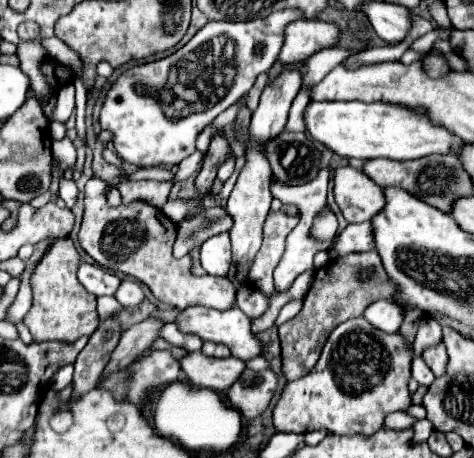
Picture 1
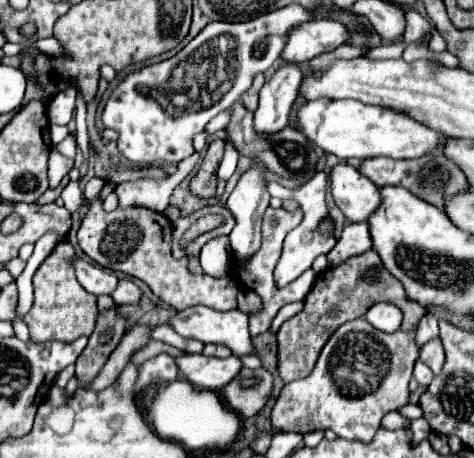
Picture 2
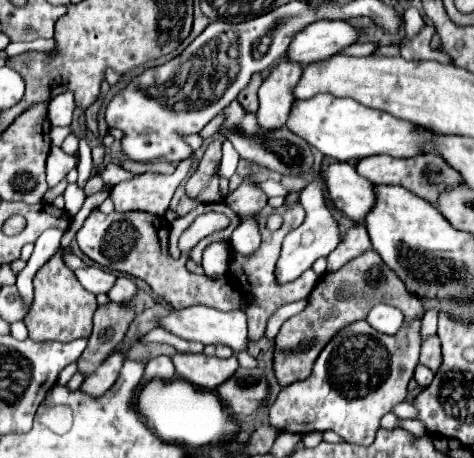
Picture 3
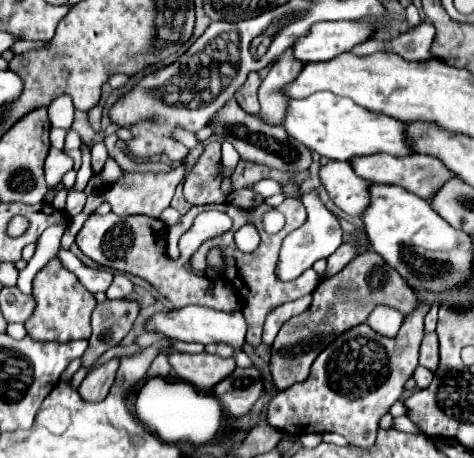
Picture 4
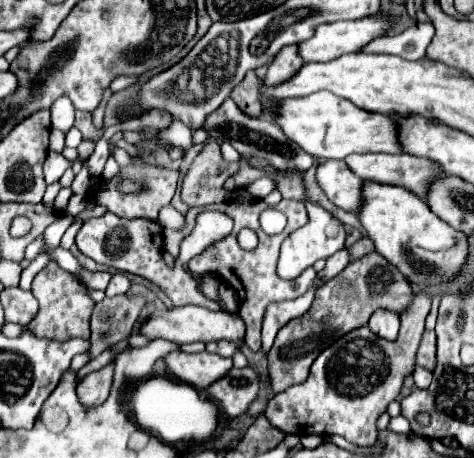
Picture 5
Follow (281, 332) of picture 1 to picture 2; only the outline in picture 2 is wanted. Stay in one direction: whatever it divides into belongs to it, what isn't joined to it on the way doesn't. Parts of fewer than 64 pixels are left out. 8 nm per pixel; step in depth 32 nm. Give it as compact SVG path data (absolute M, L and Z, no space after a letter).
M374 250L354 256L338 268L328 268L324 272L324 276L320 274L316 278L316 284L304 302L306 302L304 310L300 314L292 316L292 320L286 320L276 334L278 374L284 384L298 380L298 378L306 378L312 372L312 368L318 360L318 354L322 352L322 348L328 342L328 338L332 336L332 332L336 332L336 328L340 324L346 324L348 320L362 318L364 312L368 312L368 308L376 302L390 302L402 310L401 328L405 332L415 332L420 318L426 314L424 306L406 300L404 286L384 268L380 256Z

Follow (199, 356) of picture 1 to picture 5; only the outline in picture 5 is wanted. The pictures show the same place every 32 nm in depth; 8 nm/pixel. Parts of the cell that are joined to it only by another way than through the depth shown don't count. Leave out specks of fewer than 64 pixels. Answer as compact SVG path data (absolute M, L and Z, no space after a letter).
M172 352L164 358L170 374L174 374L180 382L190 384L198 390L208 388L212 382L216 382L224 372L232 368L230 358L222 358L218 354L200 352L200 354L188 354L188 352Z

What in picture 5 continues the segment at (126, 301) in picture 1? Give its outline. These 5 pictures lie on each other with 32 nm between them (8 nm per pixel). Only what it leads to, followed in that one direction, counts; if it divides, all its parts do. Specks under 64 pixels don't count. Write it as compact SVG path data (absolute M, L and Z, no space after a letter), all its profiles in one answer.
M114 274L108 288L106 288L106 296L118 296L118 294L126 294L130 288L130 280L124 274Z

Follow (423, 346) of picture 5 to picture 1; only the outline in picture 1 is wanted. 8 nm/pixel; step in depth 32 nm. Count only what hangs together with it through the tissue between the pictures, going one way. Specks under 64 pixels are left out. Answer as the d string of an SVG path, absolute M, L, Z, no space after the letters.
M434 344L430 348L426 348L422 352L422 360L428 364L428 368L436 374L436 376L442 376L444 374L444 368L448 364L448 354L446 354L446 348L444 344Z

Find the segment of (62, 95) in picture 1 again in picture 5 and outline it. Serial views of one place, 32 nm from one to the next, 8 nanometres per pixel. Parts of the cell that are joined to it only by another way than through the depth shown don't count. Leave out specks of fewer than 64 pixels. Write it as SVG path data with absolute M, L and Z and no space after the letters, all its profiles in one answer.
M62 96L60 100L54 102L54 108L50 108L50 114L52 114L52 128L62 130L64 134L72 128L72 124L74 124L74 106L66 96Z

